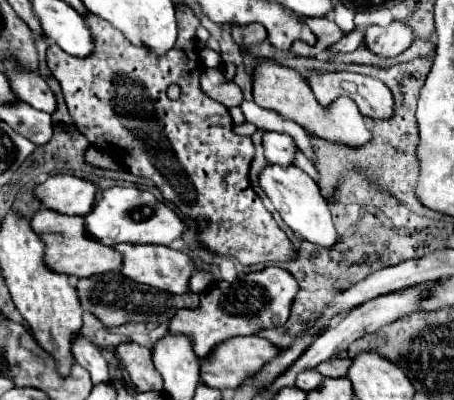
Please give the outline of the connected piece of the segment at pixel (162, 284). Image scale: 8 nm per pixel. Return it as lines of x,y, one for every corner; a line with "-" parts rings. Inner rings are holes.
118,244
114,246
114,250
118,250
122,254
122,268
120,272
138,282
138,284
146,284
164,292
172,292
172,294
184,294
188,292
188,280
194,274
194,264
190,262
190,258
178,250
172,250
168,246
130,246
130,244

